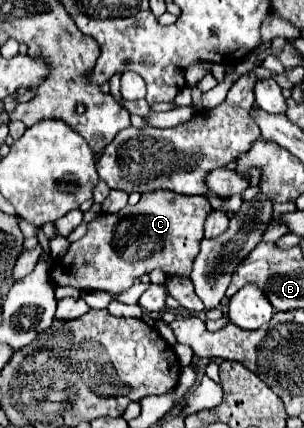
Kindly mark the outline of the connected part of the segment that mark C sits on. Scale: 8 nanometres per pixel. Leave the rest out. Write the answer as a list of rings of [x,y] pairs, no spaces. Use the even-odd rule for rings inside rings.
[[[154,190],[142,194],[136,206],[124,206],[118,214],[100,214],[96,220],[90,222],[86,234],[70,244],[66,256],[54,262],[50,270],[50,278],[54,284],[74,286],[78,290],[104,290],[112,294],[120,294],[128,290],[136,278],[142,274],[152,272],[154,268],[164,270],[166,276],[190,276],[192,262],[196,252],[200,250],[200,240],[204,236],[204,220],[210,214],[210,204],[206,198],[200,196],[182,196],[172,194],[168,190]]]

